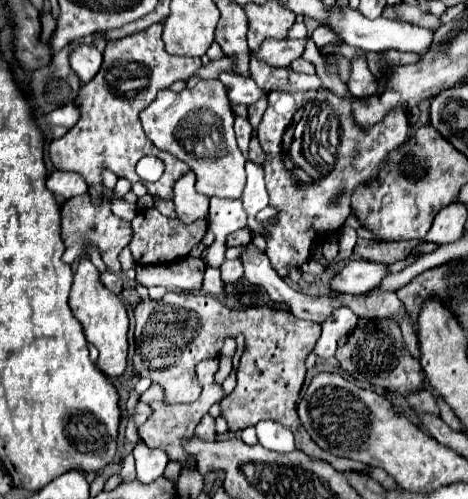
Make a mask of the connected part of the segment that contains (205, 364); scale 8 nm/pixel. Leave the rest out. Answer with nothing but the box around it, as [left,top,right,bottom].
[139,358,225,464]

